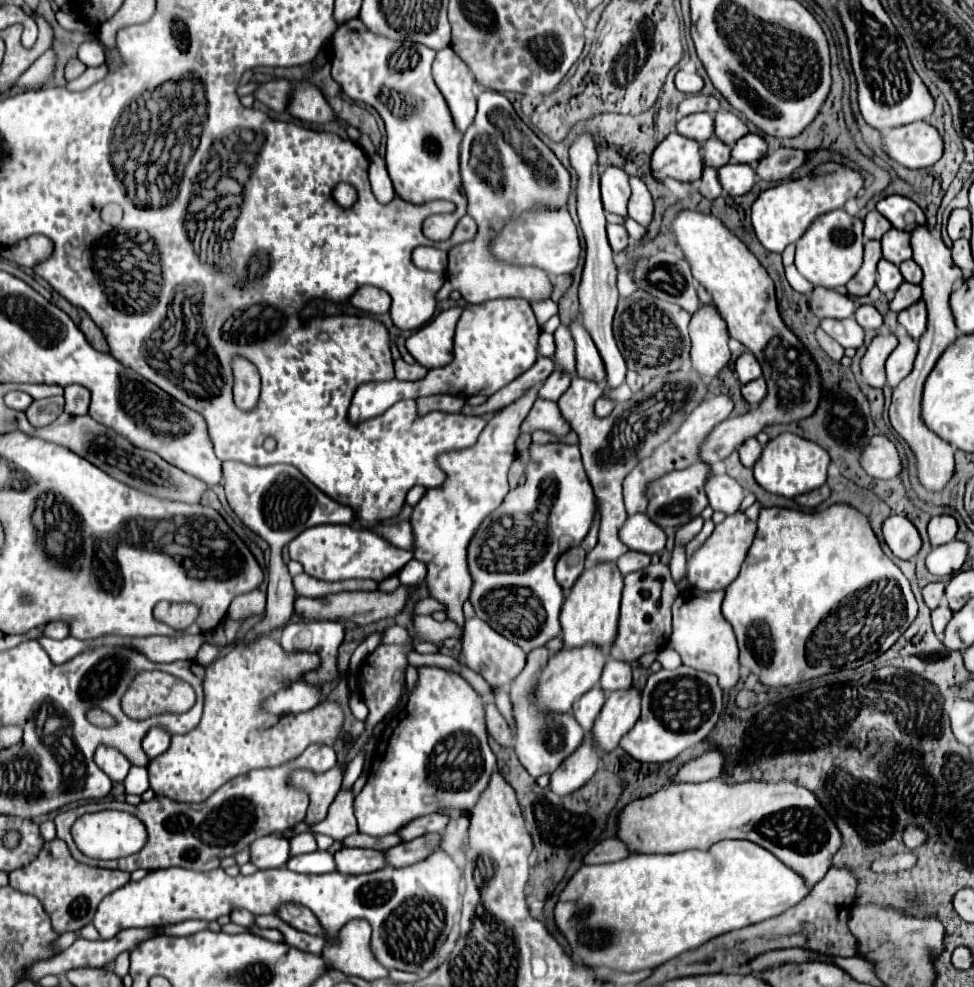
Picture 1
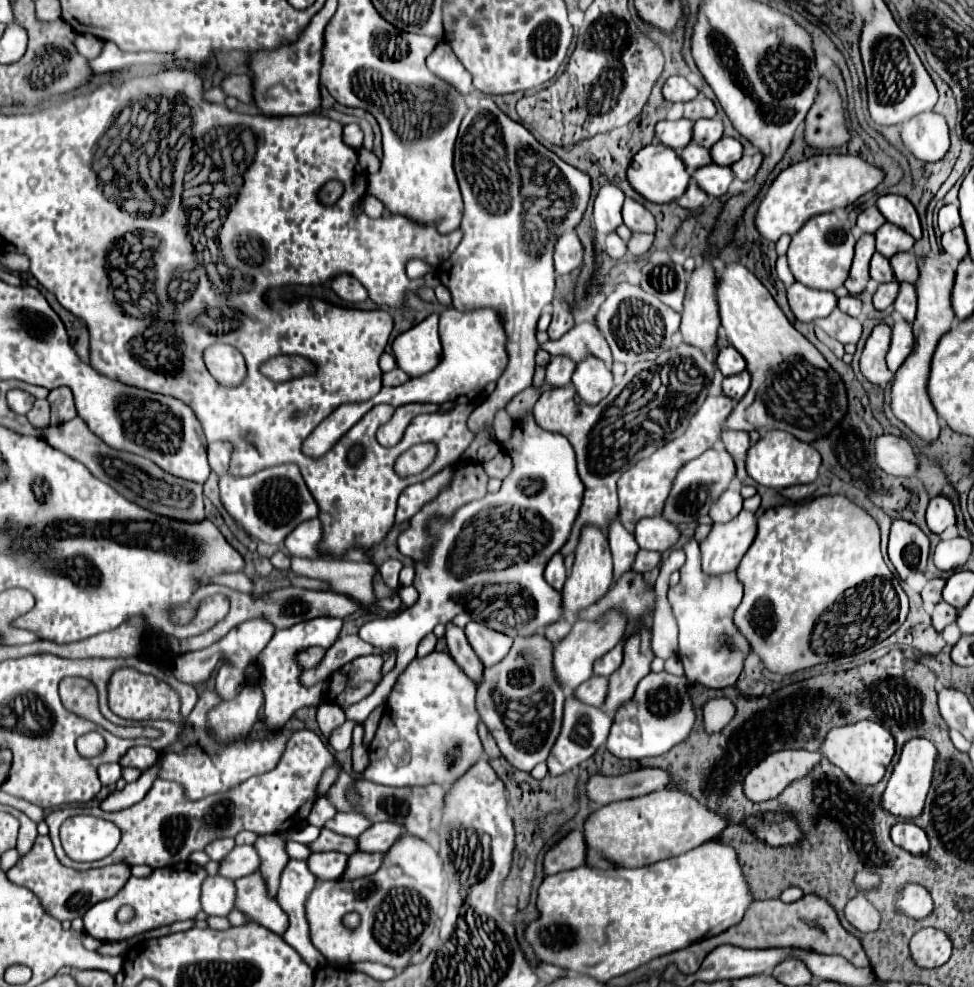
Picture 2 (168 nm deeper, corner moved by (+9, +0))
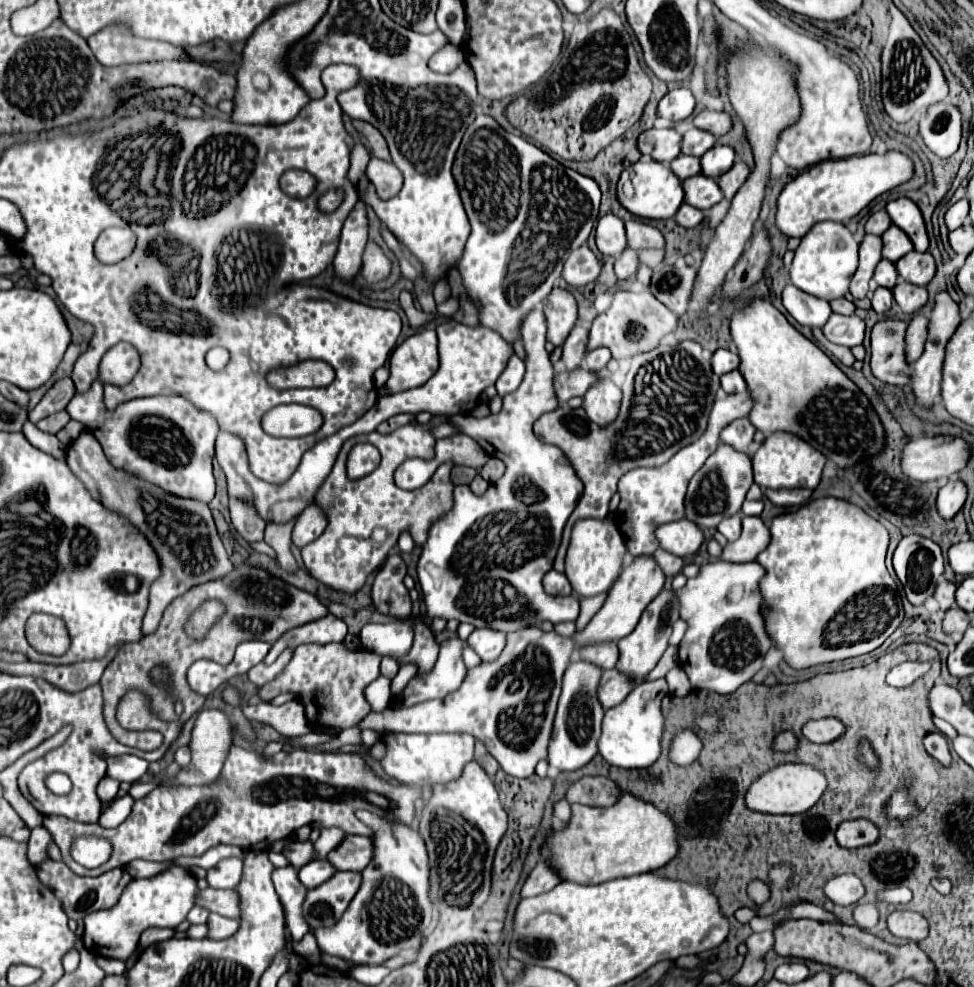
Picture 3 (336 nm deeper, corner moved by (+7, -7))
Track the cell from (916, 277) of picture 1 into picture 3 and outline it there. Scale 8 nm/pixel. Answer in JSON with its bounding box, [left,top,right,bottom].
[895,252,935,286]

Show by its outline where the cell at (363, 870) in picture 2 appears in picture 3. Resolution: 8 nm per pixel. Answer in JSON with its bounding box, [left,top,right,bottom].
[303,872,361,930]

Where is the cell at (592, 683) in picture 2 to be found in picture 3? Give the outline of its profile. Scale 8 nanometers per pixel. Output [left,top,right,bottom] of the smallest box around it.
[597,670,635,710]

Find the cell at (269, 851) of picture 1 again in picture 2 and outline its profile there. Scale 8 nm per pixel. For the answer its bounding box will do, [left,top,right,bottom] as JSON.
[219,845,259,879]

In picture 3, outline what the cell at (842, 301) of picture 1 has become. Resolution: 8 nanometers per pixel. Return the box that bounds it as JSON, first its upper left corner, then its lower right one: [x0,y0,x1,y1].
[783,284,833,328]

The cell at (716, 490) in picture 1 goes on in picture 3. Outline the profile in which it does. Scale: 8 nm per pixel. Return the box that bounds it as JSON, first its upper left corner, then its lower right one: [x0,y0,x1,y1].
[717,514,741,542]

